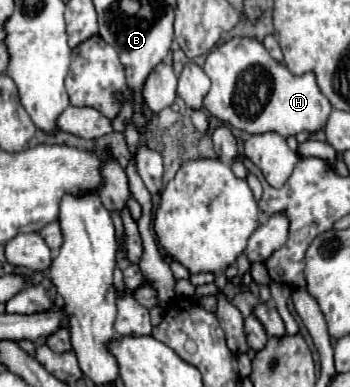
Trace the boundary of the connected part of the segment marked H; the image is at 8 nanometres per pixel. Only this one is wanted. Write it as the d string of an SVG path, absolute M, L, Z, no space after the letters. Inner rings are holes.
M232 38L222 46L216 46L204 62L204 72L212 80L212 88L204 98L204 110L220 122L244 130L248 134L278 132L280 136L296 136L302 130L322 130L332 106L320 92L316 76L306 72L302 76L290 74L290 70L276 62L262 42L254 38Z

